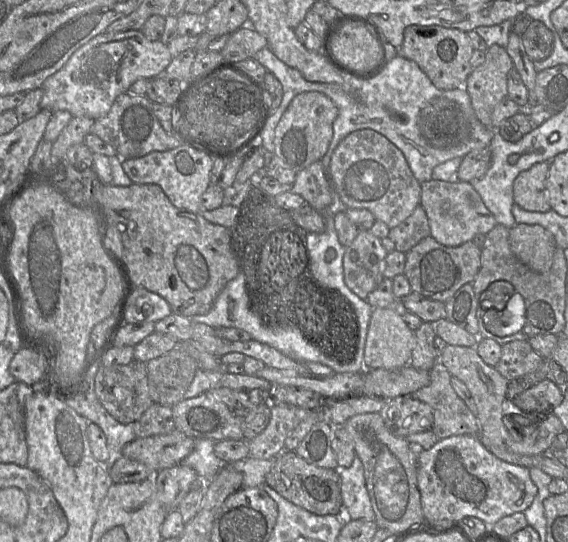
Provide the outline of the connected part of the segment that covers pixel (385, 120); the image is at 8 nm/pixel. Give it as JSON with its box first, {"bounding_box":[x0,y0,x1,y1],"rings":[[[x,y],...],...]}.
{"bounding_box":[254,47,468,182],"rings":[[[264,47],[254,58],[281,83],[283,97],[278,108],[268,113],[268,118],[259,140],[260,147],[268,154],[274,155],[275,128],[292,99],[304,92],[320,92],[330,98],[338,109],[338,115],[333,122],[333,137],[328,150],[335,151],[339,143],[350,133],[370,129],[386,137],[404,154],[412,173],[420,182],[432,179],[433,169],[447,160],[463,158],[468,149],[453,148],[440,150],[429,145],[423,138],[423,109],[433,101],[433,97],[442,97],[448,90],[436,88],[419,66],[403,57],[396,55],[388,61],[384,70],[374,78],[358,79],[348,74],[344,75],[342,84],[325,84],[307,81],[302,74],[282,62],[273,52]]]}

